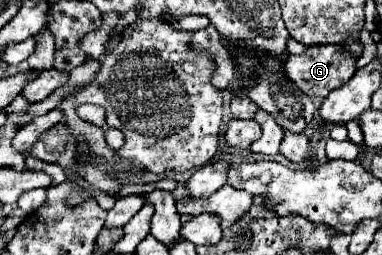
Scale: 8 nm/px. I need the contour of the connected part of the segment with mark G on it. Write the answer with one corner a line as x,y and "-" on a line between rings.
311,46
305,54
287,56
285,72
289,80
307,96
325,98
333,88
345,84
357,70
355,60
341,56
339,46

